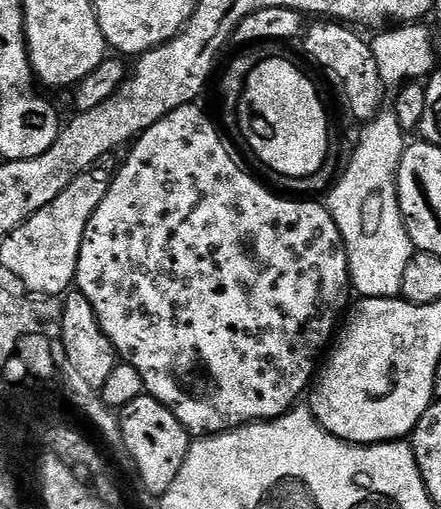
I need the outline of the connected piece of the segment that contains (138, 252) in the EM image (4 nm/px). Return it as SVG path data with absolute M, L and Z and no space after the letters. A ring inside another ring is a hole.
M190 105L167 113L162 119L155 121L151 129L137 136L128 148L130 151L125 164L118 169L117 175L115 171L112 176L103 201L99 201L99 209L95 209L95 213L91 213L91 221L87 221L83 245L79 249L75 280L76 290L81 291L83 297L91 303L91 309L95 311L103 333L117 350L120 362L130 363L135 368L143 379L145 394L155 397L165 405L193 437L221 435L225 431L234 431L236 427L244 427L246 423L277 419L292 411L300 400L297 398L301 394L302 398L312 384L319 360L330 346L335 328L350 302L349 295L351 296L349 255L345 252L345 242L328 206L296 203L293 199L280 199L279 196L272 195L263 184L256 183L247 172L241 171L240 165L229 156L229 151L217 132L218 124L214 123L209 120L208 113L201 105ZM177 377L189 377L189 381L195 381L191 401L181 395L177 387Z

